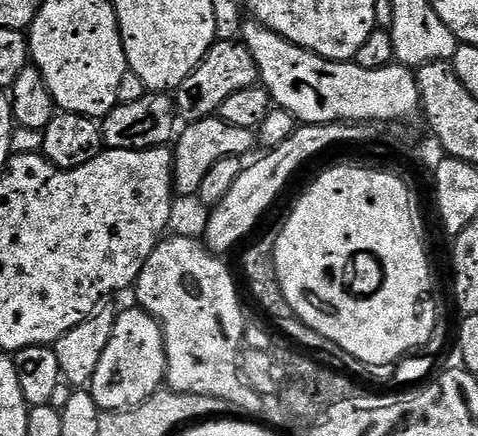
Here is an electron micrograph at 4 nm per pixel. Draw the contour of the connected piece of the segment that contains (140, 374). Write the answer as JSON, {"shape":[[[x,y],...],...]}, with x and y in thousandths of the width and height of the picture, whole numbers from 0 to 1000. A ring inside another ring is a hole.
{"shape":[[[274,700],[238,729],[232,782],[224,782],[224,803],[215,807],[190,881],[199,920],[213,945],[268,943],[339,894],[345,876],[345,787],[337,743],[295,704]]]}

